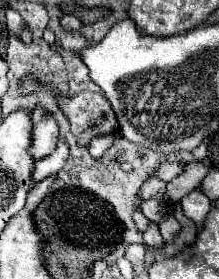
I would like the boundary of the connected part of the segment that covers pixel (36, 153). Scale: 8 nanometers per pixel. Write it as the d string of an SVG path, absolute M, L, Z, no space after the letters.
M37 107L33 111L33 143L31 143L31 155L33 159L43 159L51 151L55 151L55 143L59 137L59 125L57 121L43 111L43 107Z

